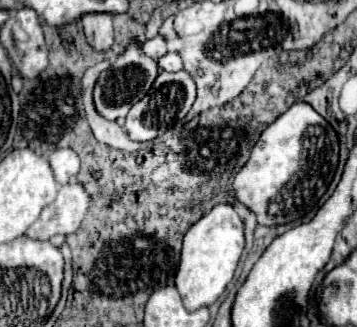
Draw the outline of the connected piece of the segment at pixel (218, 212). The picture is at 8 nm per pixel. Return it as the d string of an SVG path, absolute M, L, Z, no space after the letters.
M230 204L214 206L202 216L184 236L180 268L176 274L176 288L188 310L214 304L234 276L238 260L244 250L244 224Z

